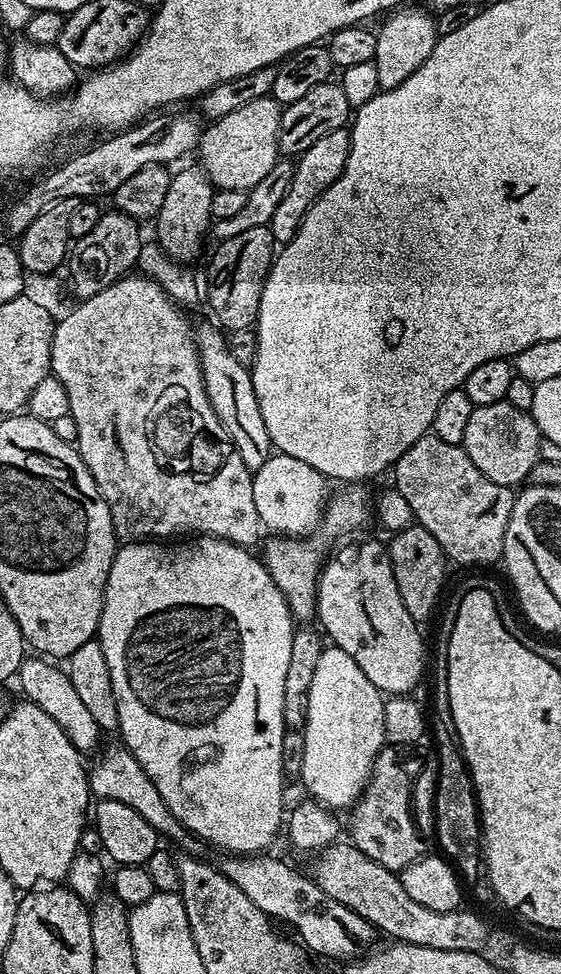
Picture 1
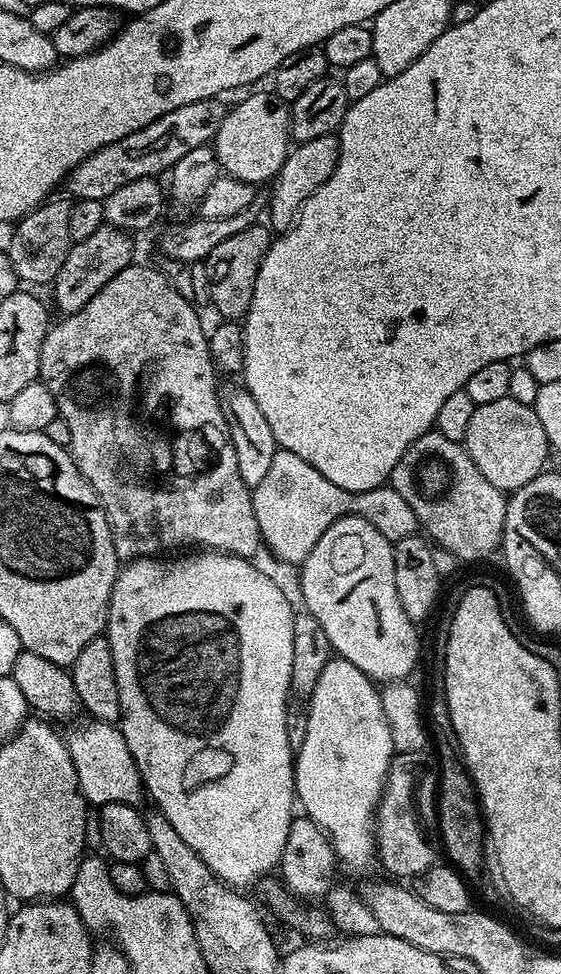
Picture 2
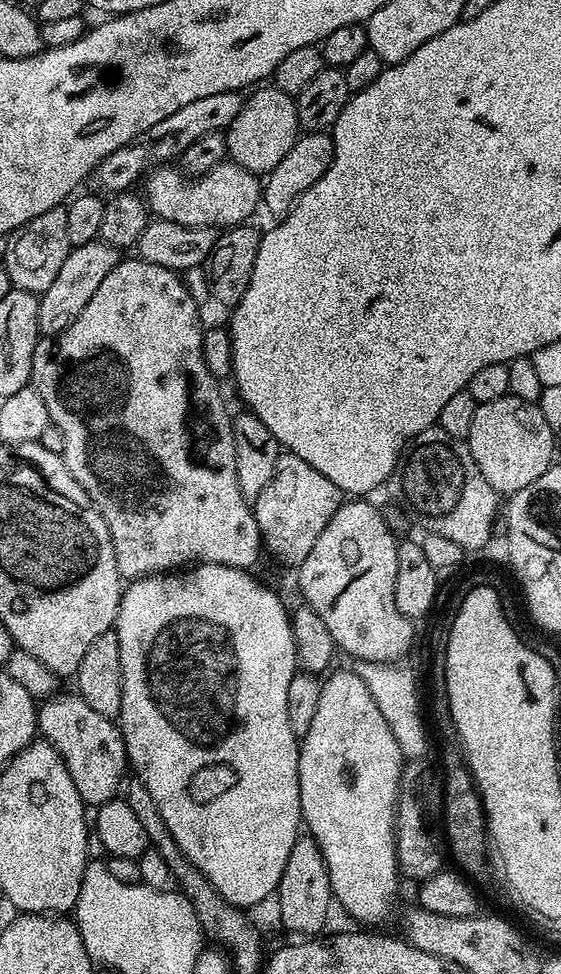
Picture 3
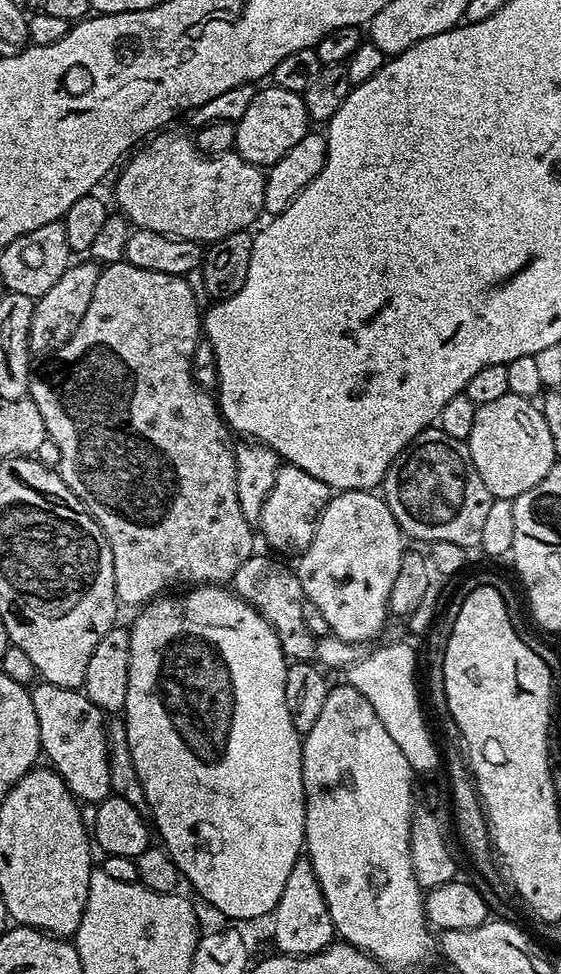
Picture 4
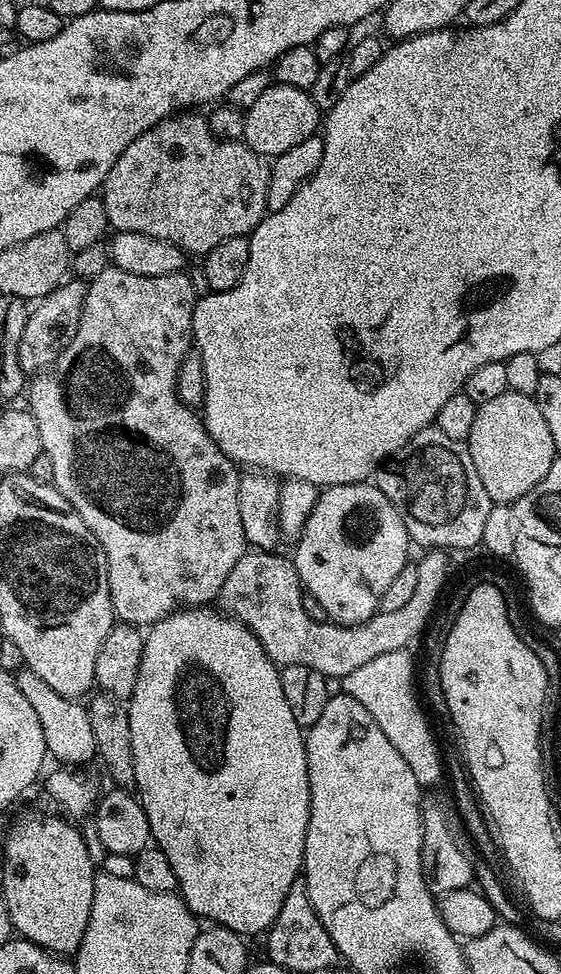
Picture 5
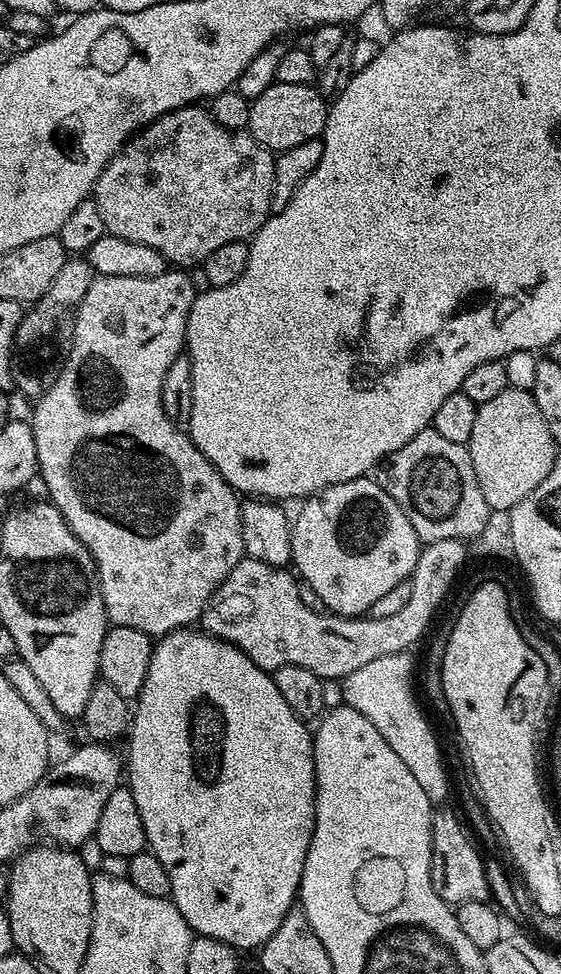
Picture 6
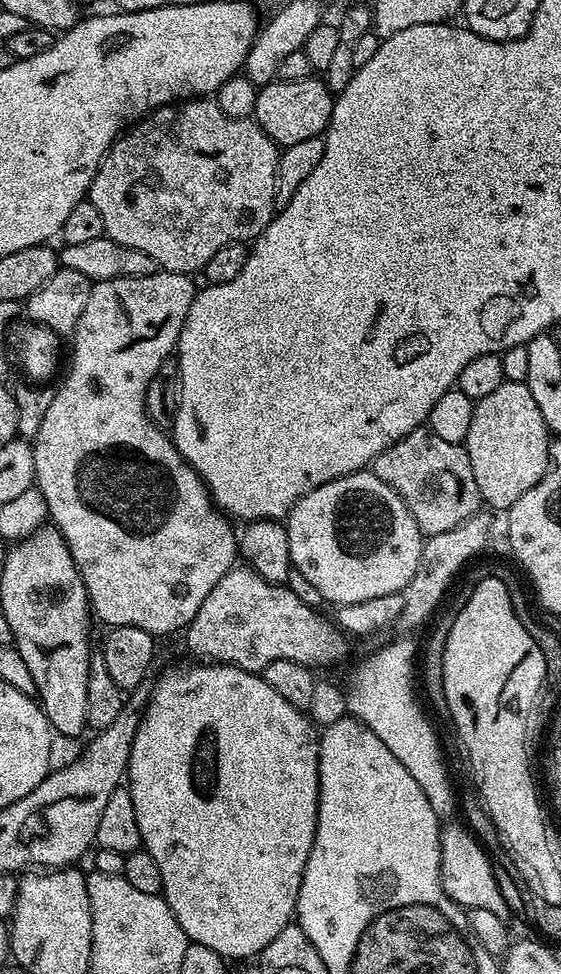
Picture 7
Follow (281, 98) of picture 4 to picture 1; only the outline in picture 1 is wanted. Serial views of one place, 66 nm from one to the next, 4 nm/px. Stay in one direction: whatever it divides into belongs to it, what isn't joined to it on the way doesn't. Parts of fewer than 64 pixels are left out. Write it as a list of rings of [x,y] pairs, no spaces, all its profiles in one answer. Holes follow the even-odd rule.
[[[271,95],[262,98],[254,98],[254,102],[246,102],[246,106],[238,106],[238,110],[230,110],[222,118],[211,121],[205,127],[204,133],[200,135],[198,145],[198,156],[201,156],[202,167],[212,182],[213,189],[219,190],[242,190],[247,192],[248,189],[258,186],[266,174],[275,166],[278,157],[281,155],[280,150],[280,114],[282,105],[277,100],[272,99]]]

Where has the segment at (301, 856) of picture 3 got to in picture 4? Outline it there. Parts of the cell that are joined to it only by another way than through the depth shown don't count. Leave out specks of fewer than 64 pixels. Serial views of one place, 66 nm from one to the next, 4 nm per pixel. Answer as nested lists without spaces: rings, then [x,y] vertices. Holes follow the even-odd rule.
[[[306,858],[294,862],[294,870],[286,877],[286,886],[282,886],[282,898],[278,898],[276,911],[271,913],[272,936],[281,953],[286,956],[313,956],[333,943],[336,928],[318,882],[314,866]]]

